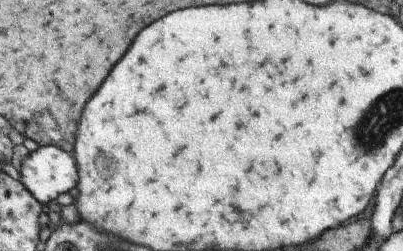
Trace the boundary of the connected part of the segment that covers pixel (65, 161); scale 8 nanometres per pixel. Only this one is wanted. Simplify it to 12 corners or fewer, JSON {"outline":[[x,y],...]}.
{"outline":[[40,146],[23,158],[21,184],[46,207],[77,186],[72,153]]}

